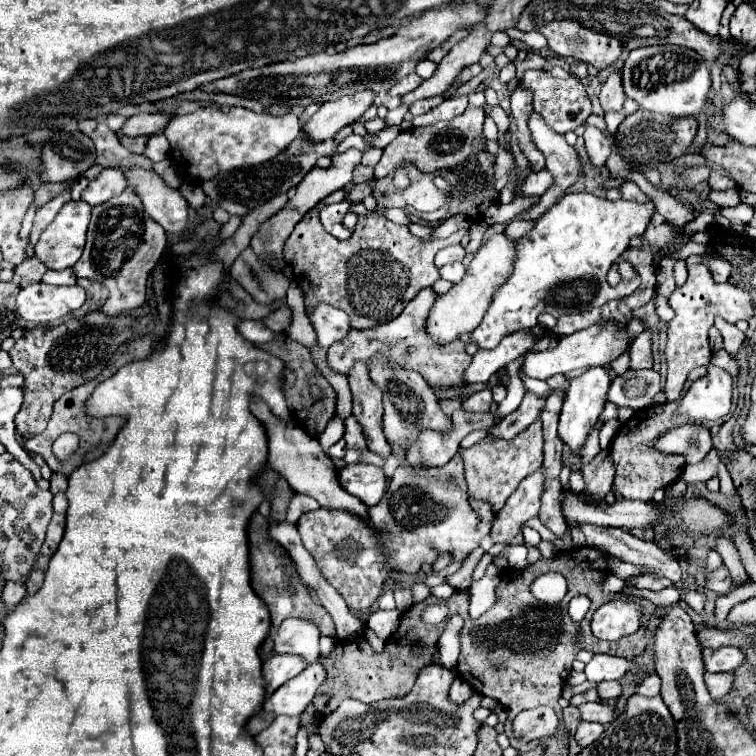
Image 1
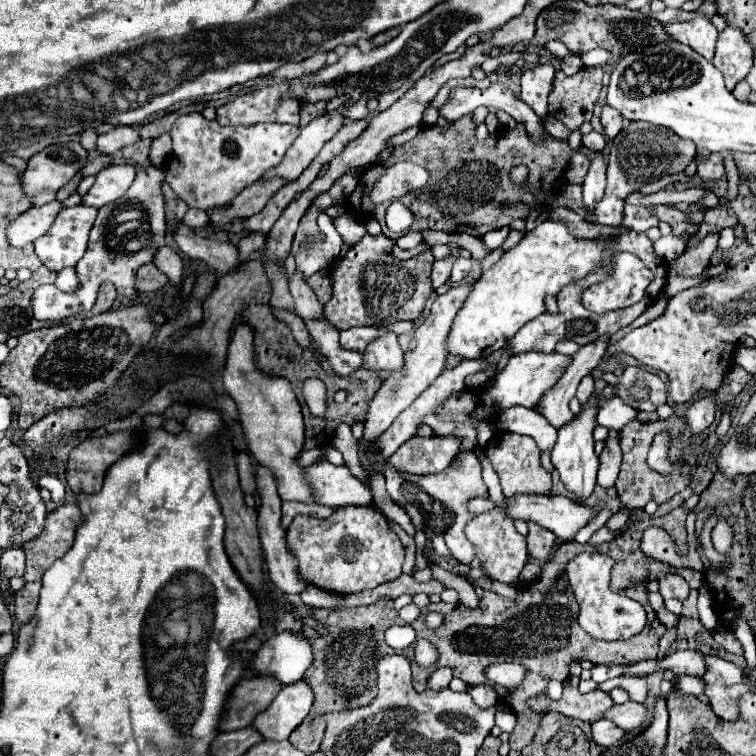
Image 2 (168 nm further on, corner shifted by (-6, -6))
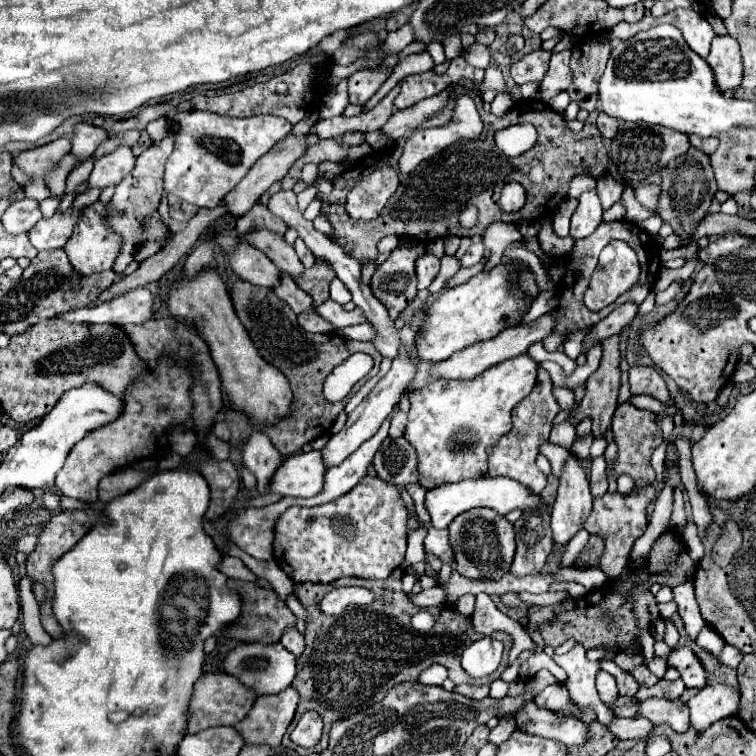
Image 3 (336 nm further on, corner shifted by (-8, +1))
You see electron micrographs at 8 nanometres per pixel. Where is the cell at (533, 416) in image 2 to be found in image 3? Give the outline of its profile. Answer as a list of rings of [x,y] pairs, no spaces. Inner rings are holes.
[[[544,442],[540,446],[540,452],[550,460],[550,466],[552,466],[552,474],[556,478],[560,478],[562,474],[562,468],[564,468],[564,462],[568,460],[568,450],[564,450],[562,446],[556,446],[556,444],[550,444],[550,442]]]

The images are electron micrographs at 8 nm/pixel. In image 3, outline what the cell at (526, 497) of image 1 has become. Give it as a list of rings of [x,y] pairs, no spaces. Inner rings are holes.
[[[476,508],[464,514],[458,514],[450,526],[450,542],[454,550],[456,572],[460,572],[468,580],[500,580],[512,566],[516,540],[512,524],[496,514],[490,508]]]

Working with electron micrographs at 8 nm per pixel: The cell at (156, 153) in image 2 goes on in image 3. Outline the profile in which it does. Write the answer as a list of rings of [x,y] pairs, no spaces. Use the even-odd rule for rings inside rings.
[[[166,118],[152,120],[152,122],[148,122],[148,126],[146,126],[146,132],[150,134],[150,138],[152,138],[154,142],[162,140],[162,138],[168,134],[168,130],[170,130],[170,126],[168,126],[168,120],[166,120]]]

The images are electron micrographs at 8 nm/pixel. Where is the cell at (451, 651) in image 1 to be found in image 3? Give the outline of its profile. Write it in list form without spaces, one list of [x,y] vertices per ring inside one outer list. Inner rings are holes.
[[[434,664],[428,670],[424,670],[424,674],[420,674],[420,678],[416,682],[420,682],[420,684],[438,684],[440,686],[446,678],[448,678],[448,670],[440,664]]]

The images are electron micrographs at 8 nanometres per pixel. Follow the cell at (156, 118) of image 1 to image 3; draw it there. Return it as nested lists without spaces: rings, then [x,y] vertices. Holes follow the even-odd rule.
[[[76,124],[74,136],[72,136],[72,150],[70,150],[70,154],[76,156],[76,164],[92,156],[98,144],[104,142],[106,138],[108,138],[108,132],[104,128],[96,128],[92,124]]]

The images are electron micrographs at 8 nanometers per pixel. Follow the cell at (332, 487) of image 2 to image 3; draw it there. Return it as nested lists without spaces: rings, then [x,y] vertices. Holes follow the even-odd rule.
[[[320,452],[292,454],[278,466],[274,478],[270,478],[268,492],[280,496],[314,496],[322,490],[324,474],[326,466]]]

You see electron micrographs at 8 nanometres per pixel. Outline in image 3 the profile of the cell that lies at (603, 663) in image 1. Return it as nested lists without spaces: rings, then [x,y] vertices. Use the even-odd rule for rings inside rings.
[[[576,644],[570,652],[562,656],[552,656],[554,662],[566,670],[568,674],[568,692],[576,704],[589,706],[596,710],[597,721],[607,726],[615,717],[614,713],[600,700],[594,688],[594,678],[598,674],[598,662],[590,662],[586,658],[586,650],[582,644]]]

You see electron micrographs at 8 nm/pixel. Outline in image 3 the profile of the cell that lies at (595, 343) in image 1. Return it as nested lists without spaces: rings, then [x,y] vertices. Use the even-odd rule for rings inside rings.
[[[520,354],[472,380],[436,380],[410,394],[404,438],[416,448],[418,482],[424,488],[488,474],[488,450],[512,428],[512,408],[536,386],[536,366],[536,360]]]

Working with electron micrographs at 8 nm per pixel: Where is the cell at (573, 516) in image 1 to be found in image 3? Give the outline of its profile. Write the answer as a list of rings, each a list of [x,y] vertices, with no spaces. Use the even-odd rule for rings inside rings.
[[[482,476],[476,480],[462,480],[456,484],[444,484],[444,486],[428,490],[428,496],[426,496],[426,510],[430,514],[430,522],[434,528],[446,528],[458,514],[470,508],[492,508],[498,514],[506,516],[514,508],[528,510],[528,508],[544,508],[544,506],[546,504],[540,500],[540,496],[532,494],[522,484],[510,478],[492,478],[492,476]]]

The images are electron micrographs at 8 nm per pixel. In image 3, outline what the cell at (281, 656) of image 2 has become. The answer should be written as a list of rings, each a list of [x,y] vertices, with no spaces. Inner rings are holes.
[[[278,642],[278,644],[238,644],[224,658],[224,672],[238,678],[244,686],[254,690],[256,696],[278,694],[290,686],[296,676],[296,658]]]

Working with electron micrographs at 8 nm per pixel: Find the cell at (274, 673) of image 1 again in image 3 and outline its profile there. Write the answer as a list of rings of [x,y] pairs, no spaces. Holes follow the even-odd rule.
[[[226,672],[204,674],[198,678],[192,698],[190,698],[186,732],[196,734],[200,730],[206,730],[212,726],[234,726],[236,722],[240,722],[248,714],[254,700],[256,700],[256,696],[252,694],[252,690],[242,686],[236,678],[230,678]]]

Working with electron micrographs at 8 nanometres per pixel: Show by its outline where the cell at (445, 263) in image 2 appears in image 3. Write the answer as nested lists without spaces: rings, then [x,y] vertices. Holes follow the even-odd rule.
[[[422,254],[416,260],[416,278],[418,278],[418,290],[424,290],[430,286],[430,282],[436,278],[440,270],[440,258],[432,254]]]

